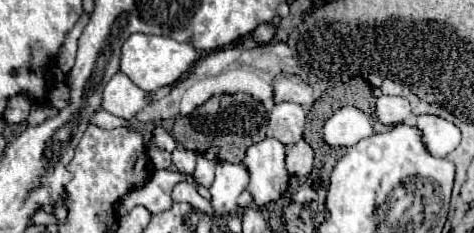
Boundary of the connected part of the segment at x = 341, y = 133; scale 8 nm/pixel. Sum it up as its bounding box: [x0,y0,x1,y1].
[325,107,375,147]

